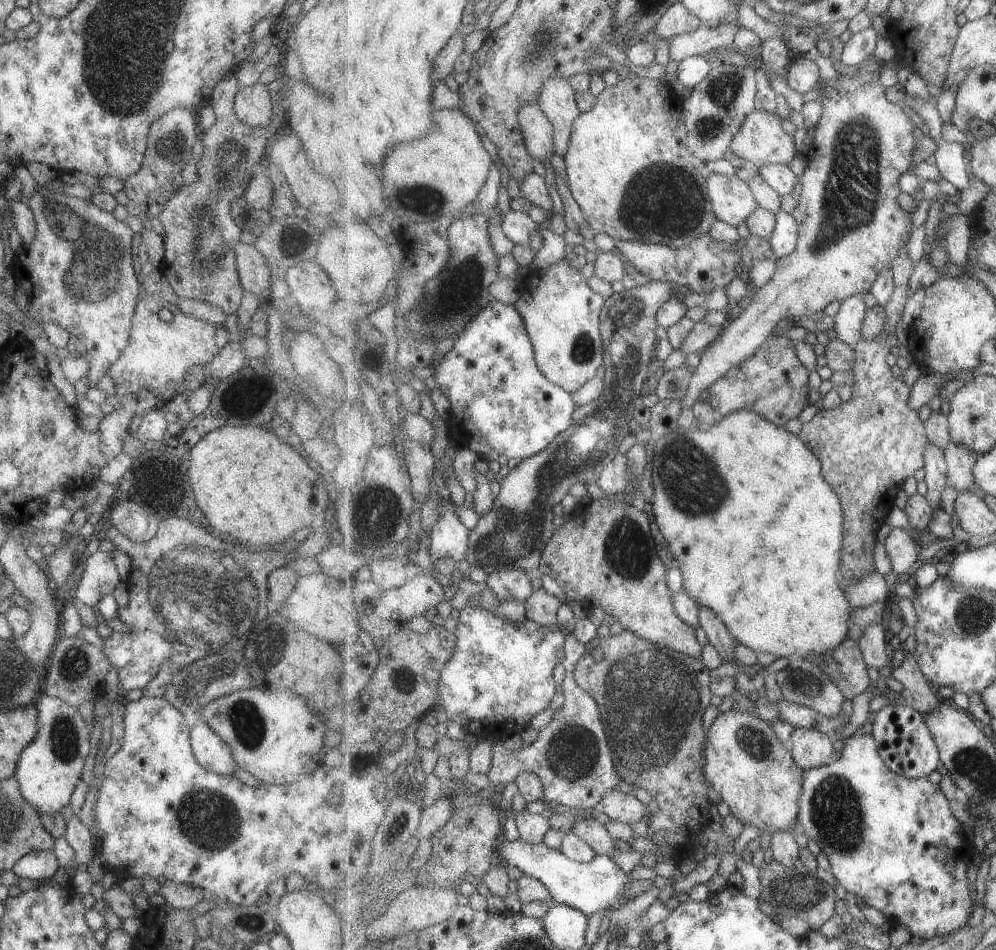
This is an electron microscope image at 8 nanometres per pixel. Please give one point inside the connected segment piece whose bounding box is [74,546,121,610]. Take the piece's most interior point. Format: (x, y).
(100, 577)

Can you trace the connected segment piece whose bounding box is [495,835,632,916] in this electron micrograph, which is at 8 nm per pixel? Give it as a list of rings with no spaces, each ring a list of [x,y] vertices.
[[[500,836],[496,840],[496,858],[507,864],[517,866],[526,875],[543,880],[552,892],[553,899],[558,903],[566,903],[590,916],[600,910],[614,910],[628,904],[626,890],[632,881],[610,855],[598,855],[592,862],[583,863],[570,858],[558,848],[550,848],[548,844],[532,844],[522,838],[506,841]]]

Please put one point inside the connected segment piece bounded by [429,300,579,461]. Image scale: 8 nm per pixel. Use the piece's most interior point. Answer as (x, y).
(507, 405)

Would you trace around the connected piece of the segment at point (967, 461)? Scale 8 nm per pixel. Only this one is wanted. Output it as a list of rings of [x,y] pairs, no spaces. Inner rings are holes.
[[[951,442],[945,451],[949,462],[949,484],[960,491],[960,494],[966,493],[977,484],[974,468],[980,455],[972,448],[960,446],[956,442]]]

